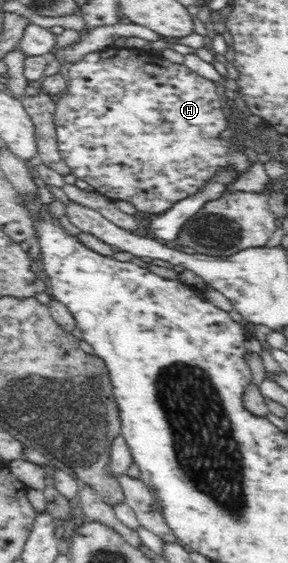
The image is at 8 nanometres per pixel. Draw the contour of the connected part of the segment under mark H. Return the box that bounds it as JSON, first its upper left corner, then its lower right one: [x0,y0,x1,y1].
[54,45,250,215]

